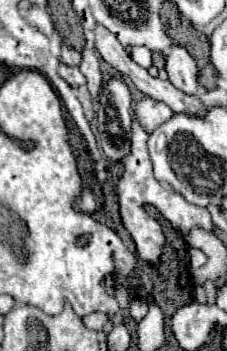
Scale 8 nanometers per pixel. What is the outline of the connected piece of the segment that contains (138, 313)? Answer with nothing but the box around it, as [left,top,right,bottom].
[129,299,148,321]

